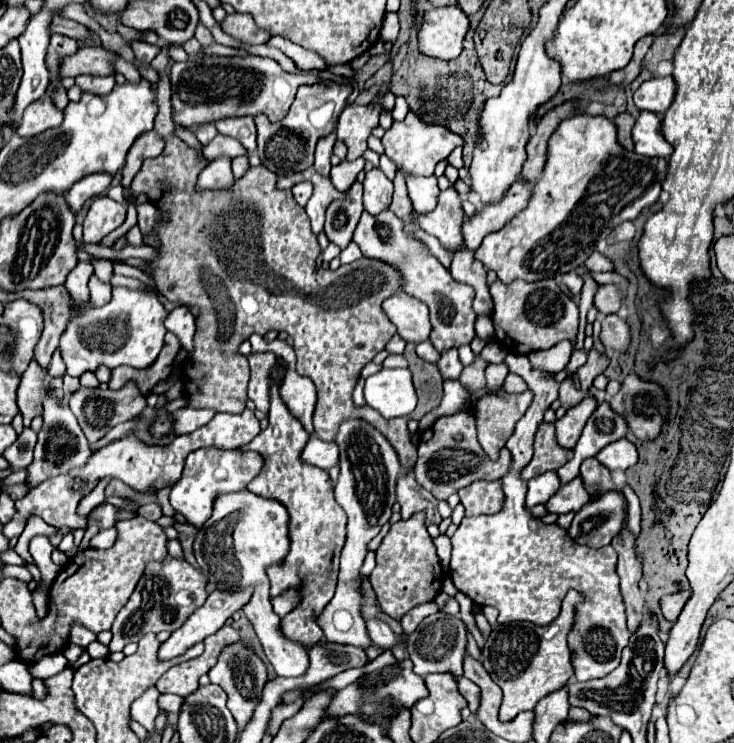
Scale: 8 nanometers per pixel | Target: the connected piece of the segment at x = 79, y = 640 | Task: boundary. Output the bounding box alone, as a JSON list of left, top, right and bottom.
[71,624,97,648]

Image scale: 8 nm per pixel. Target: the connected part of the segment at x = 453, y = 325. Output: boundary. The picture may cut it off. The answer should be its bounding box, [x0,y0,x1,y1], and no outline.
[353,210,477,352]

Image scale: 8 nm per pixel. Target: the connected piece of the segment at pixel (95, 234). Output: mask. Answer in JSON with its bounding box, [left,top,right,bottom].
[83,194,127,244]

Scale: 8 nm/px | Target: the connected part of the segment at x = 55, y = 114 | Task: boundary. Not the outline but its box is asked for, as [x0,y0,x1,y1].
[17,96,63,138]

